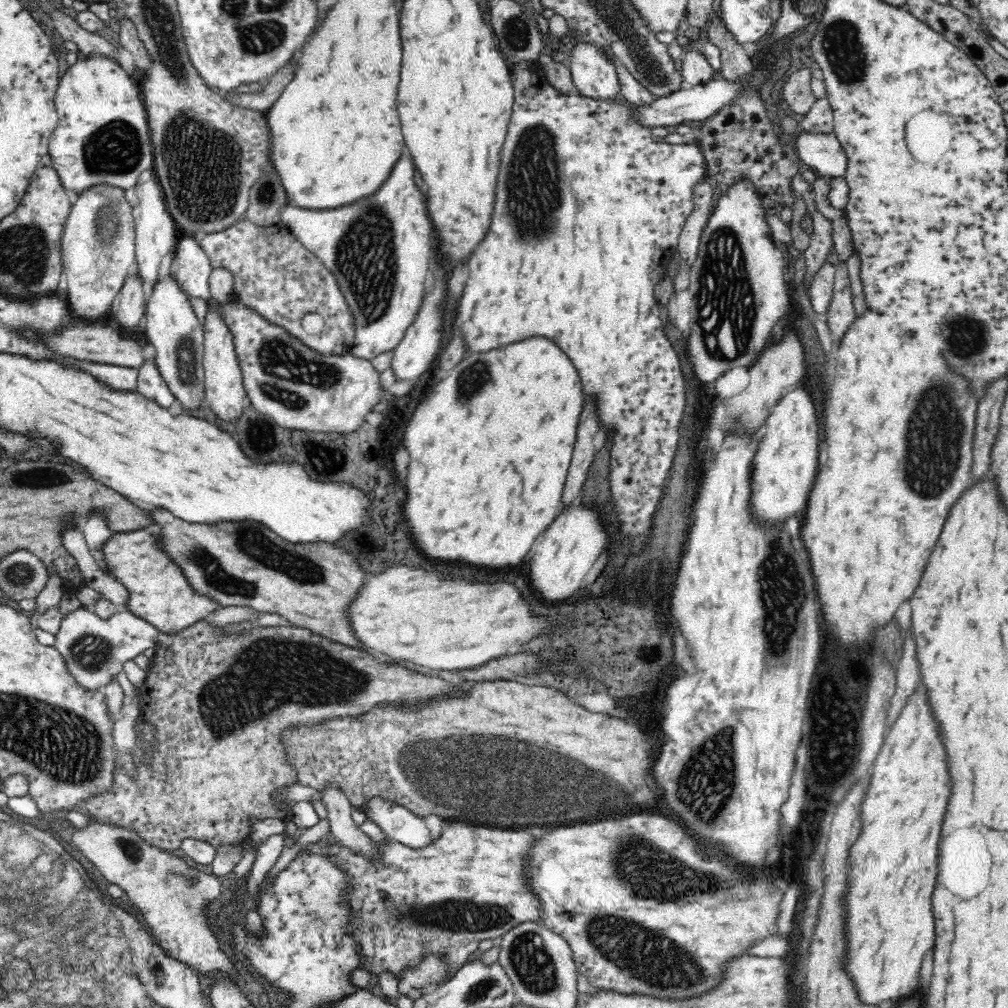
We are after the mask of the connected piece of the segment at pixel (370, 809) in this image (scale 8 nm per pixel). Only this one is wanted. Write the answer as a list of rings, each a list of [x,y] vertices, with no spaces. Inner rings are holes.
[[[372,798],[370,806],[366,806],[367,820],[382,829],[387,841],[399,843],[412,849],[431,846],[437,838],[430,834],[430,828],[422,820],[422,816],[414,814],[405,806],[386,802],[386,799]]]

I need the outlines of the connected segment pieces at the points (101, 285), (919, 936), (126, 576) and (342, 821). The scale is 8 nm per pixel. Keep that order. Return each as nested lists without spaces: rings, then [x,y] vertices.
[[[95,183],[80,191],[77,194],[78,199],[71,205],[61,238],[63,273],[66,275],[68,286],[66,298],[70,302],[70,309],[91,324],[104,323],[109,317],[111,302],[122,289],[131,268],[136,265],[133,209],[128,204],[124,191],[123,188],[110,183]]]
[[[920,683],[910,696],[906,699],[906,706],[902,708],[898,720],[887,729],[886,738],[882,749],[878,753],[874,762],[872,776],[869,778],[869,788],[866,792],[866,802],[864,802],[864,818],[865,830],[858,838],[858,842],[854,844],[853,854],[850,857],[852,863],[852,886],[850,886],[850,898],[848,898],[848,912],[850,912],[849,931],[849,956],[848,971],[854,977],[861,999],[870,1004],[880,1004],[886,1000],[900,1000],[918,988],[919,972],[921,962],[926,952],[931,950],[936,940],[936,917],[933,911],[933,894],[936,888],[938,878],[938,857],[940,857],[940,842],[942,836],[942,826],[946,818],[946,810],[948,810],[948,802],[952,796],[952,780],[950,776],[950,763],[948,762],[948,750],[946,750],[945,740],[941,732],[941,725],[935,718],[933,708],[930,704],[930,697],[926,685]]]
[[[152,529],[113,534],[104,546],[104,553],[110,569],[130,593],[127,609],[158,627],[162,633],[189,629],[223,607],[215,598],[194,589],[185,570],[165,549],[162,535]]]
[[[328,787],[318,790],[322,793],[322,804],[328,807],[328,822],[330,832],[334,835],[334,843],[340,847],[350,849],[352,853],[363,856],[372,862],[382,861],[382,848],[380,844],[373,842],[370,834],[360,830],[361,825],[352,820],[350,812],[352,806],[337,787]]]

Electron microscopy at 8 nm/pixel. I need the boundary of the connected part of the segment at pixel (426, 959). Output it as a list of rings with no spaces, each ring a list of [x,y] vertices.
[[[424,953],[417,962],[408,963],[398,974],[398,994],[410,1000],[420,1000],[424,994],[436,991],[452,977],[448,953]]]

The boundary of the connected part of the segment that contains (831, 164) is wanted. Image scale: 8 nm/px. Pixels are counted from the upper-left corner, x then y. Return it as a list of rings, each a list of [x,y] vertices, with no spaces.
[[[800,131],[794,143],[803,164],[824,178],[844,177],[848,155],[835,134],[808,134]]]

